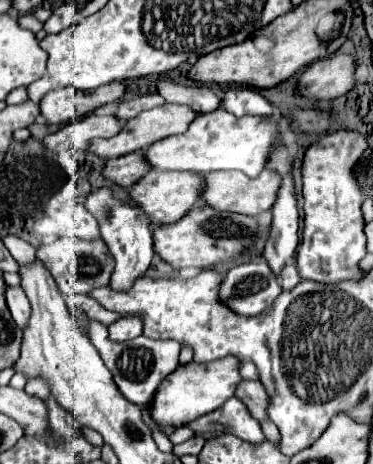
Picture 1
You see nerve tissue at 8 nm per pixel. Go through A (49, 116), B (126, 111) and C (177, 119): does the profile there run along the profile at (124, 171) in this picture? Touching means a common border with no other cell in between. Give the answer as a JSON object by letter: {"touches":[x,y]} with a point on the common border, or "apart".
{"A":"apart","B":"apart","C":{"touches":[123,155]}}

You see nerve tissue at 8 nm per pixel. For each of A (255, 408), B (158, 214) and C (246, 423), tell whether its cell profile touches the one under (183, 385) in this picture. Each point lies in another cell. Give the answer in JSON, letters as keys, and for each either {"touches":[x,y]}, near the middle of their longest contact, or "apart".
{"A":{"touches":[234,387]},"B":"apart","C":{"touches":[211,411]}}

